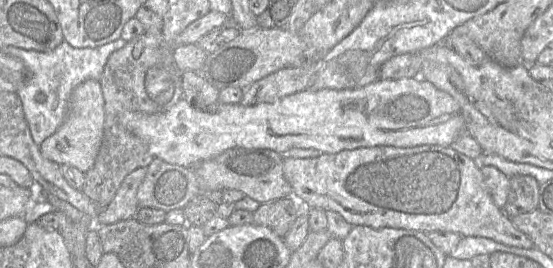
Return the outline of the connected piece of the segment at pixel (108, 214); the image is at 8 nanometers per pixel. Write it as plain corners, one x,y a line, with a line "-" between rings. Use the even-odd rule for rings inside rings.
140,167
125,177
114,199
105,208
100,209
98,214
99,225
110,225
135,218
140,208
137,192
146,172
147,168

